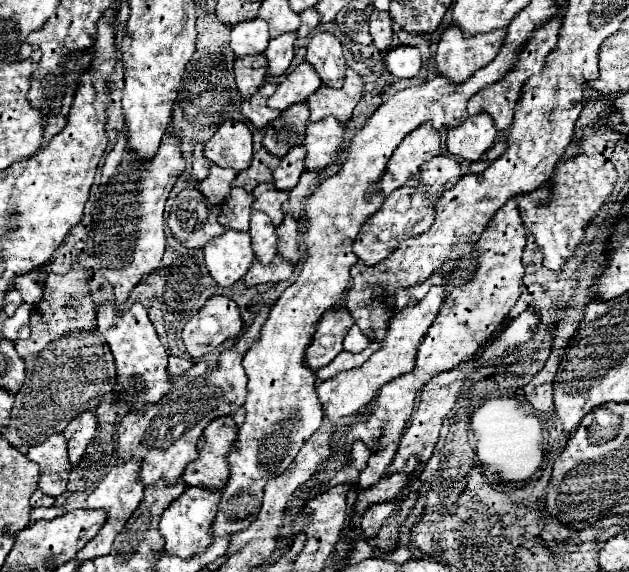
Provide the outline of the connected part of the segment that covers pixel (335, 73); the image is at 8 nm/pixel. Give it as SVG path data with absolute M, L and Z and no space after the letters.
M316 34L308 44L306 62L314 66L326 86L340 88L340 84L344 84L346 58L340 40L334 34Z

